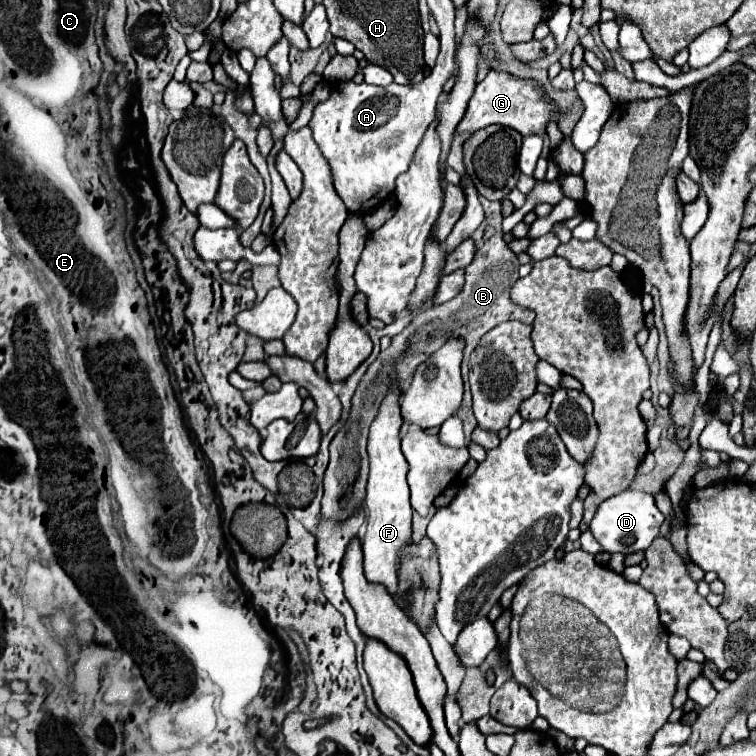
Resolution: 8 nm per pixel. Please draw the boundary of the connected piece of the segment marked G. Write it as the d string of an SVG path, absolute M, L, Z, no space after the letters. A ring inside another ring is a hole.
M489 71L487 77L481 83L477 83L467 103L467 111L461 123L457 125L457 133L461 131L475 133L489 125L505 125L505 127L513 127L521 135L535 135L535 133L545 135L545 125L549 119L557 119L557 111L553 103L545 99L543 89L537 81L517 79L503 71Z

